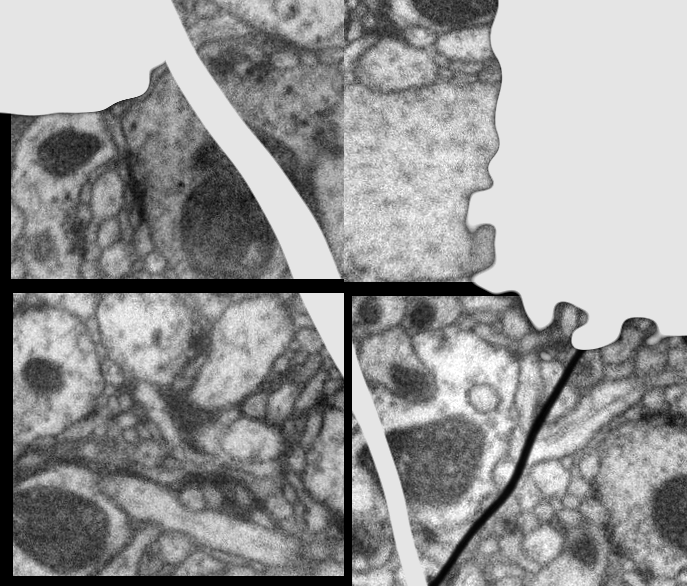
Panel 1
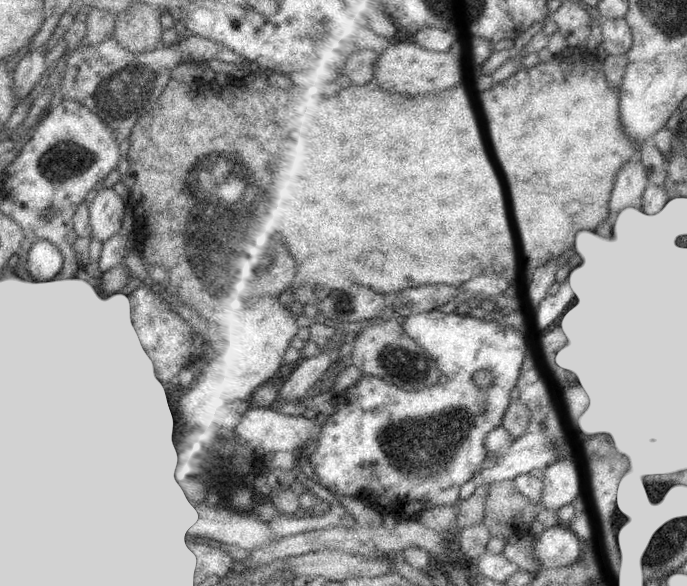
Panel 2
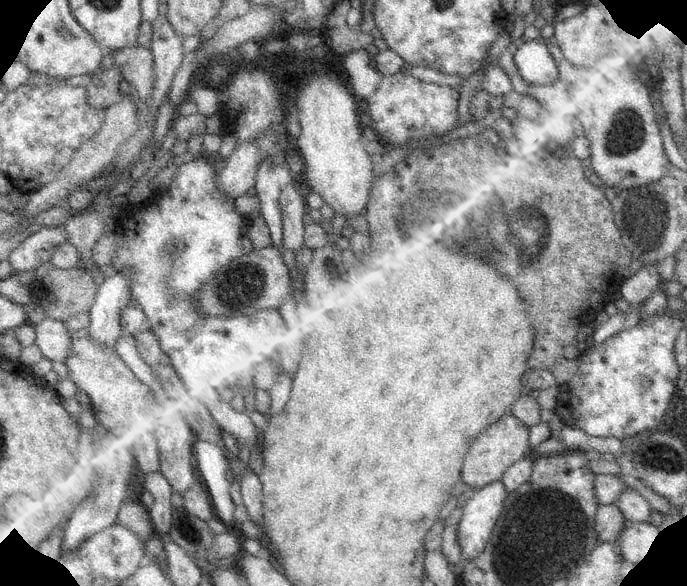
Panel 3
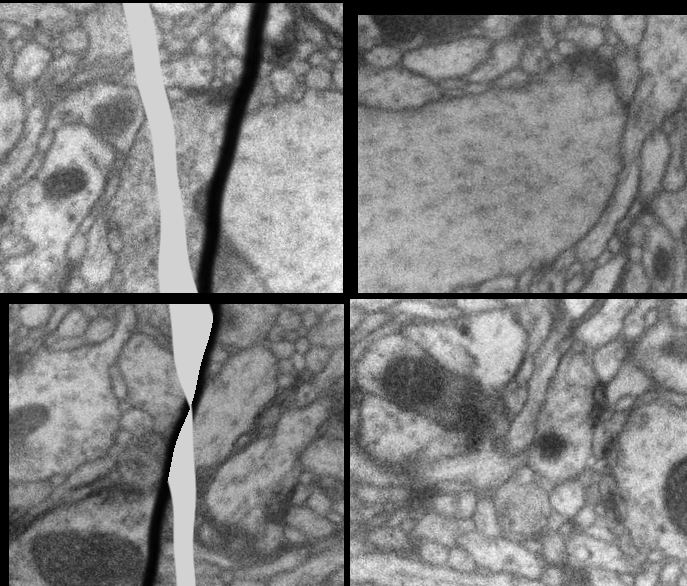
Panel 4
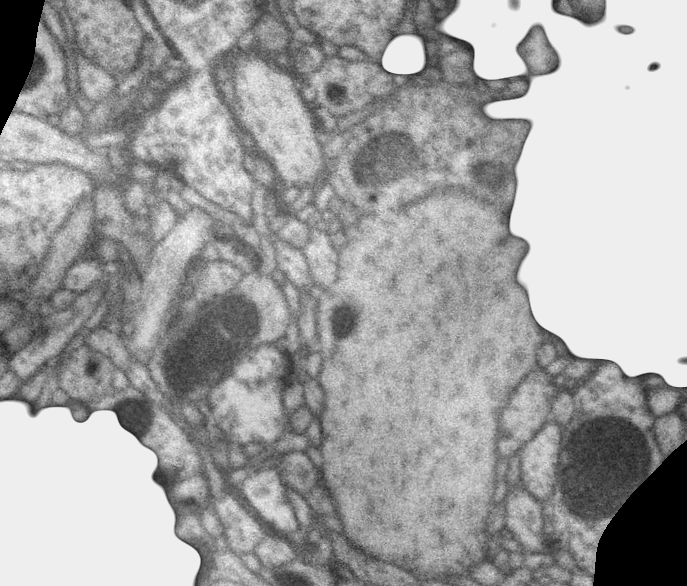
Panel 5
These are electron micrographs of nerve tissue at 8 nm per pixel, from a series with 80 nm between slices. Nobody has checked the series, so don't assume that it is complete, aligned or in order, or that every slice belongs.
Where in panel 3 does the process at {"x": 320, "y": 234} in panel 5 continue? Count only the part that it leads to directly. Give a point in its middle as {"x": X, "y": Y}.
{"x": 324, "y": 278}

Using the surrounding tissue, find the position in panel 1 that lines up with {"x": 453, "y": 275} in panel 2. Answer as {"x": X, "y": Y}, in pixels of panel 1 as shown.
{"x": 452, "y": 272}

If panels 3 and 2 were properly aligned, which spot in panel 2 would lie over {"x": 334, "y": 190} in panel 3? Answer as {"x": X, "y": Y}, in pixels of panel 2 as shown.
{"x": 267, "y": 347}

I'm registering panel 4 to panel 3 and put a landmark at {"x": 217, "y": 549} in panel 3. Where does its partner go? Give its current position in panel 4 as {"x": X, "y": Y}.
{"x": 658, "y": 242}

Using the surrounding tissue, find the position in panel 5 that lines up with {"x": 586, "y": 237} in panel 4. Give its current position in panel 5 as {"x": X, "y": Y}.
{"x": 326, "y": 521}

